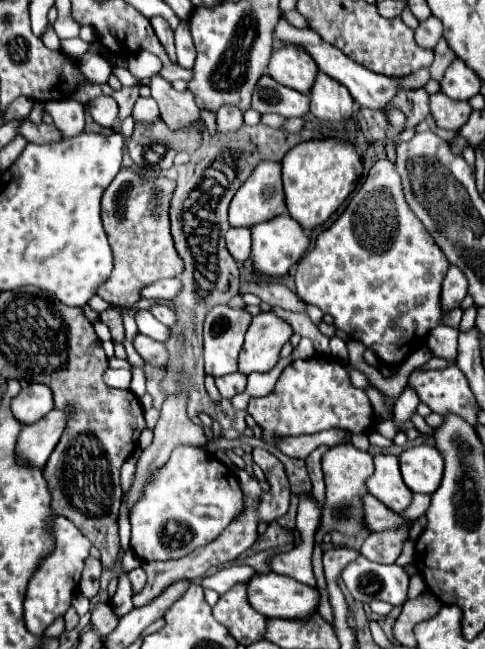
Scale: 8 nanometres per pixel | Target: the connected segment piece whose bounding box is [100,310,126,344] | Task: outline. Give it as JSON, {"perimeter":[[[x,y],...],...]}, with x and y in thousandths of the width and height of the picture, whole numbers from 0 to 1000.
{"perimeter":[[[219,478],[206,484],[206,493],[227,505],[231,527],[256,527],[256,502],[252,502],[252,487],[239,478]]]}

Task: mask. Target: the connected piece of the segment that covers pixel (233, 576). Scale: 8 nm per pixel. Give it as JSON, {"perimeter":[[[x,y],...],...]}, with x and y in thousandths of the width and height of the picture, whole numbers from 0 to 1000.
{"perimeter":[[[470,872],[470,875],[458,875],[433,888],[425,888],[416,894],[414,901],[421,908],[445,909],[449,915],[462,915],[470,912],[482,900],[495,900],[495,897],[507,897],[520,884],[528,884],[520,875],[511,872]]]}

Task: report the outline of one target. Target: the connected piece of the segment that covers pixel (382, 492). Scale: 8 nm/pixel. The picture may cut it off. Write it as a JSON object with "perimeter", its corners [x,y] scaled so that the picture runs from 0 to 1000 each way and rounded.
{"perimeter":[[[775,700],[771,718],[771,730],[755,740],[759,758],[775,764],[784,773],[792,773],[804,786],[833,786],[849,770],[849,758],[841,755],[841,749],[833,749],[825,737],[821,706],[804,700]]]}

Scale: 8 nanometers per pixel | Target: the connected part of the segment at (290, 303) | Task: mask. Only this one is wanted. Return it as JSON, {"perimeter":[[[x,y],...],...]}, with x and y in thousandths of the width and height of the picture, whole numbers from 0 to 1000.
{"perimeter":[[[499,435],[495,438],[495,450],[520,450],[528,453],[540,465],[565,471],[577,471],[586,478],[602,478],[602,481],[619,481],[631,475],[631,468],[614,459],[614,453],[606,453],[602,447],[594,447],[581,438],[569,435]]]}

